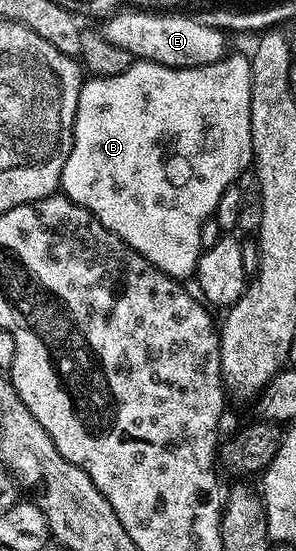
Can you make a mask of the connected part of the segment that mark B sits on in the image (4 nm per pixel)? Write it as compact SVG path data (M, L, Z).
M227 54L222 59L212 62L208 66L200 66L199 68L169 68L163 64L157 64L151 60L135 59L132 64L128 66L123 73L115 76L94 76L87 79L83 83L80 90L80 98L78 99L78 109L76 110L76 118L74 119L74 141L72 142L72 150L68 154L68 162L64 162L64 170L62 171L62 183L60 185L61 191L69 200L76 202L81 208L87 208L90 213L97 218L102 225L107 228L112 234L116 234L121 238L125 244L132 250L136 250L148 262L152 262L152 266L159 268L166 276L173 276L175 278L190 278L195 275L199 257L204 251L204 244L202 244L202 227L215 215L217 210L217 203L220 202L221 196L229 187L236 184L236 181L243 172L251 167L254 159L254 147L252 146L252 130L250 129L250 58L249 55L233 56Z

